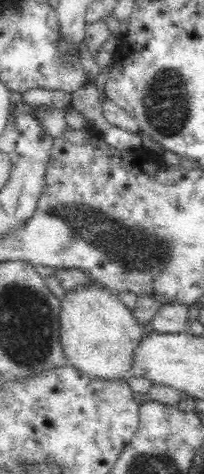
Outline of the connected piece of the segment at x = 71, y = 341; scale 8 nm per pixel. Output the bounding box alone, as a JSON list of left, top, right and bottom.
[59,281,147,378]

